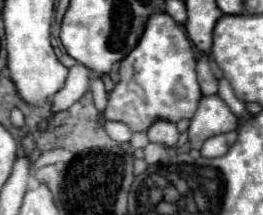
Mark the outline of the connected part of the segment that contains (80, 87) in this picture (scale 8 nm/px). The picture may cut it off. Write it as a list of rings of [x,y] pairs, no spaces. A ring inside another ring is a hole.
[[[75,63],[69,71],[65,89],[61,89],[61,93],[57,93],[51,101],[53,111],[63,111],[63,109],[71,107],[77,99],[81,99],[89,87],[89,75],[91,75],[91,71],[85,65]]]

